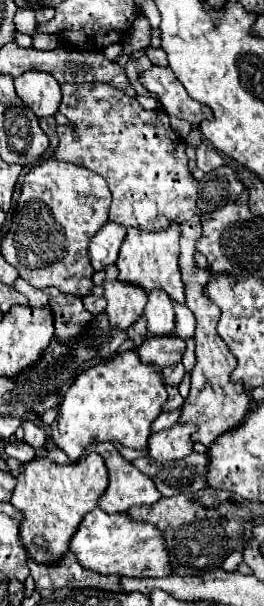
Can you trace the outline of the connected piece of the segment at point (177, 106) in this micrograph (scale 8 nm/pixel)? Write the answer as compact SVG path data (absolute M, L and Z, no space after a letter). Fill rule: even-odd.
M152 66L140 74L140 82L146 90L154 92L164 110L182 120L188 120L192 126L198 126L204 118L212 118L212 110L196 100L192 100L180 80L172 74L172 70L162 66Z

